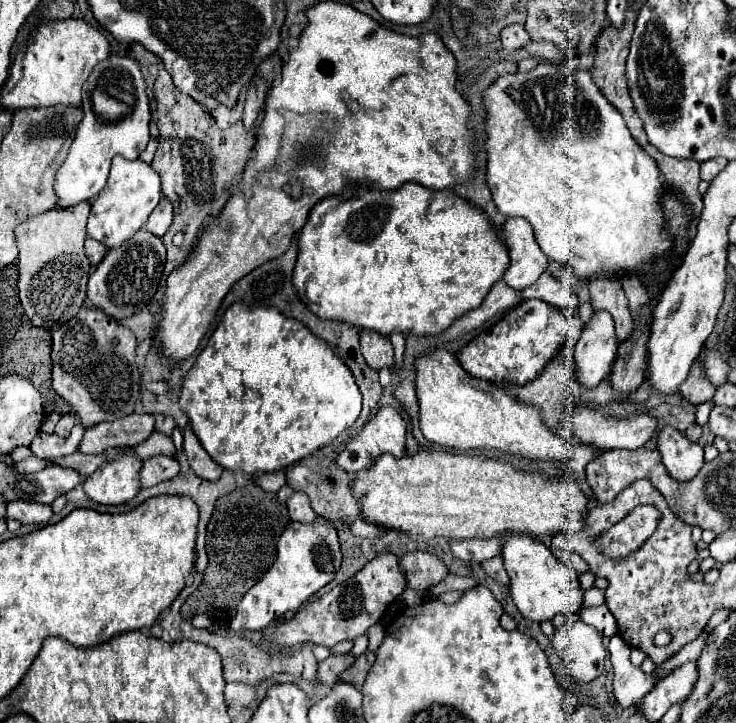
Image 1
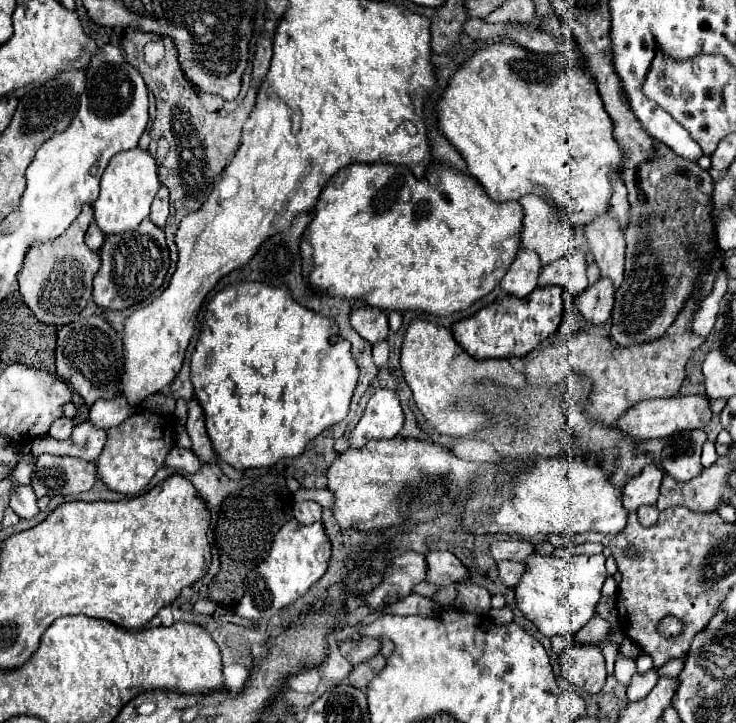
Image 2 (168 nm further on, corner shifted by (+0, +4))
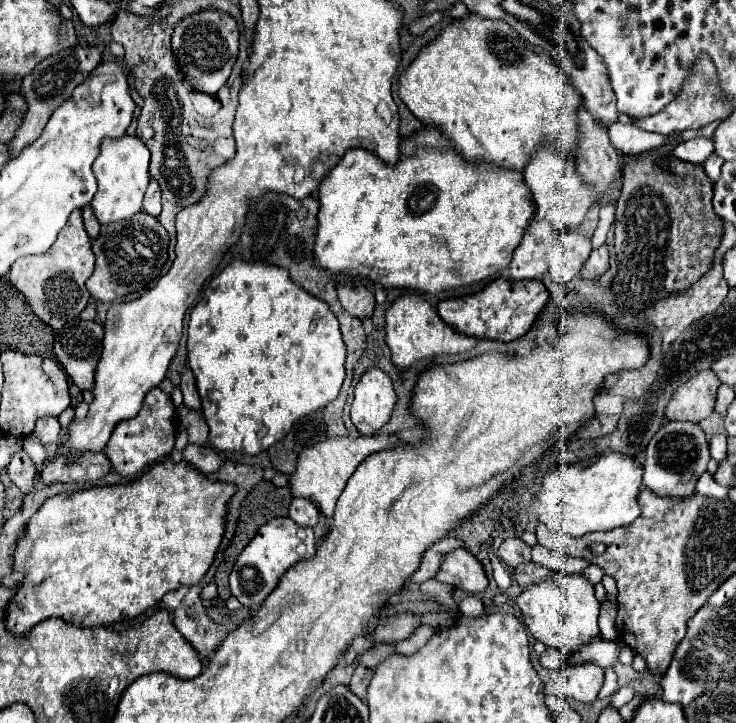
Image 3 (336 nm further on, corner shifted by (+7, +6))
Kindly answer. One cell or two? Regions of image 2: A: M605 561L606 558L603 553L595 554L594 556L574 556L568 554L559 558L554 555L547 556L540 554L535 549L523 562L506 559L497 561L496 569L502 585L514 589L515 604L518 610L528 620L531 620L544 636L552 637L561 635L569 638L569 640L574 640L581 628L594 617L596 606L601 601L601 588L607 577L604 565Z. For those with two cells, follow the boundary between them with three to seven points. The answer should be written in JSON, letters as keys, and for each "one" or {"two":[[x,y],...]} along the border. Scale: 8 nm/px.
{"A":{"two":[[523,562],[525,568],[517,584],[512,588]]}}

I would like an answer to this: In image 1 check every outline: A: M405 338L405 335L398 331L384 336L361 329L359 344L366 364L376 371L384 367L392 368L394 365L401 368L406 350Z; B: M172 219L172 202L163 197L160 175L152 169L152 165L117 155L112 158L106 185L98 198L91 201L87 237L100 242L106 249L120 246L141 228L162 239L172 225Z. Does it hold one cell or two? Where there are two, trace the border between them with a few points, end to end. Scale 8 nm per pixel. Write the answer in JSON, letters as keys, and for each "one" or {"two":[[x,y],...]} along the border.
{"A":{"two":[[389,336],[393,349],[393,362],[395,364]]},"B":{"two":[[163,197],[149,213],[145,227]]}}

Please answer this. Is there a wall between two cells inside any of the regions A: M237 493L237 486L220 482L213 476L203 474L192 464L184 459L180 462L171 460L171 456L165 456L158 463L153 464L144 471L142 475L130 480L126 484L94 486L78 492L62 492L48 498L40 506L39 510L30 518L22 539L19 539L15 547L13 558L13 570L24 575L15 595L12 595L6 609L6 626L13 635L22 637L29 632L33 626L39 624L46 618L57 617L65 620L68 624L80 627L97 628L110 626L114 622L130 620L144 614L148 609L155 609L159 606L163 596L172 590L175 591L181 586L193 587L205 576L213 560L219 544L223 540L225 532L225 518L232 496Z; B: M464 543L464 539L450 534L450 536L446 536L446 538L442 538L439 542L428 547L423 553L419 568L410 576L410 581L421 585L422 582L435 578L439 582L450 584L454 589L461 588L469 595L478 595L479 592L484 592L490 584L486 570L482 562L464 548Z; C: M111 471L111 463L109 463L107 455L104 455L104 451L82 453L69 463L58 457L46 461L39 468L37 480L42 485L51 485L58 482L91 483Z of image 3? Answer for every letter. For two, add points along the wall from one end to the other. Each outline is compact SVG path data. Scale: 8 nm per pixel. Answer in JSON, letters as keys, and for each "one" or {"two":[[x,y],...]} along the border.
{"A":"one","B":{"two":[[463,547],[457,547],[443,558],[440,568],[434,575],[435,577]]},"C":"one"}

